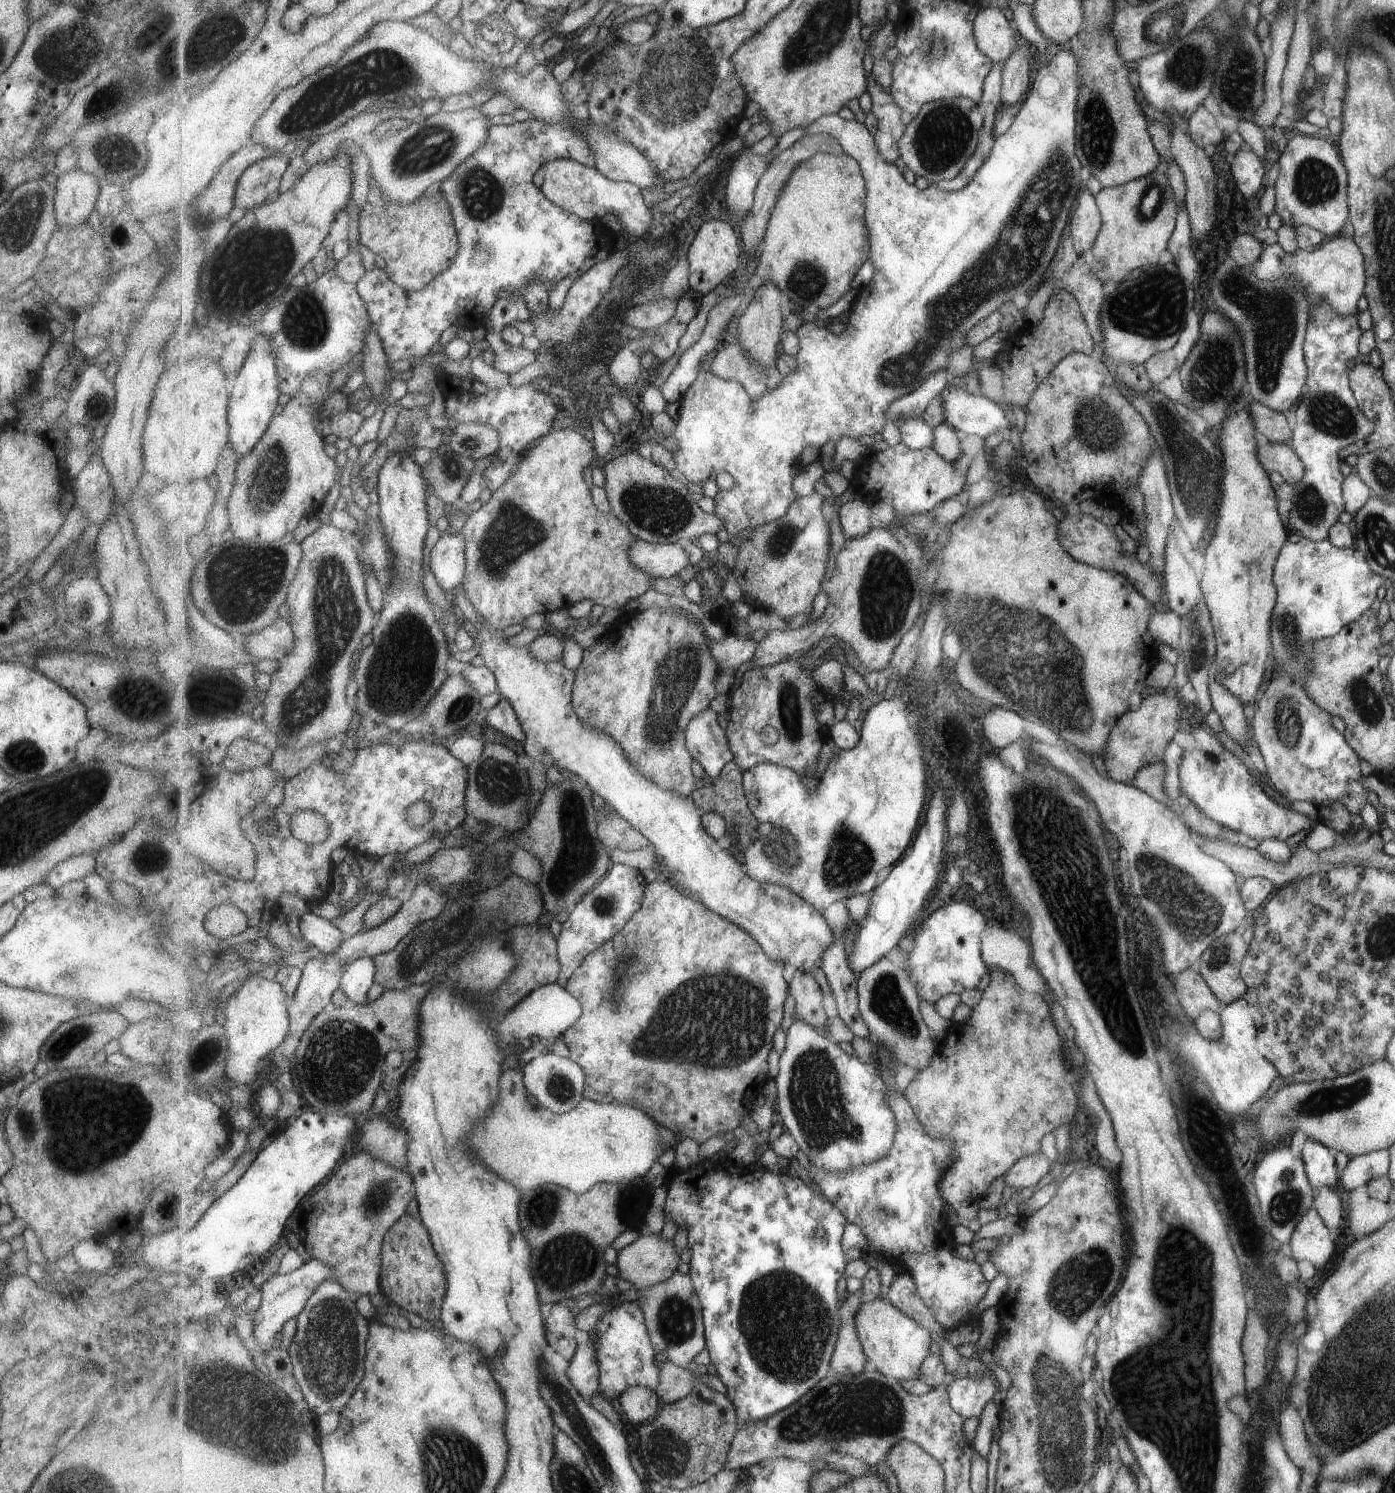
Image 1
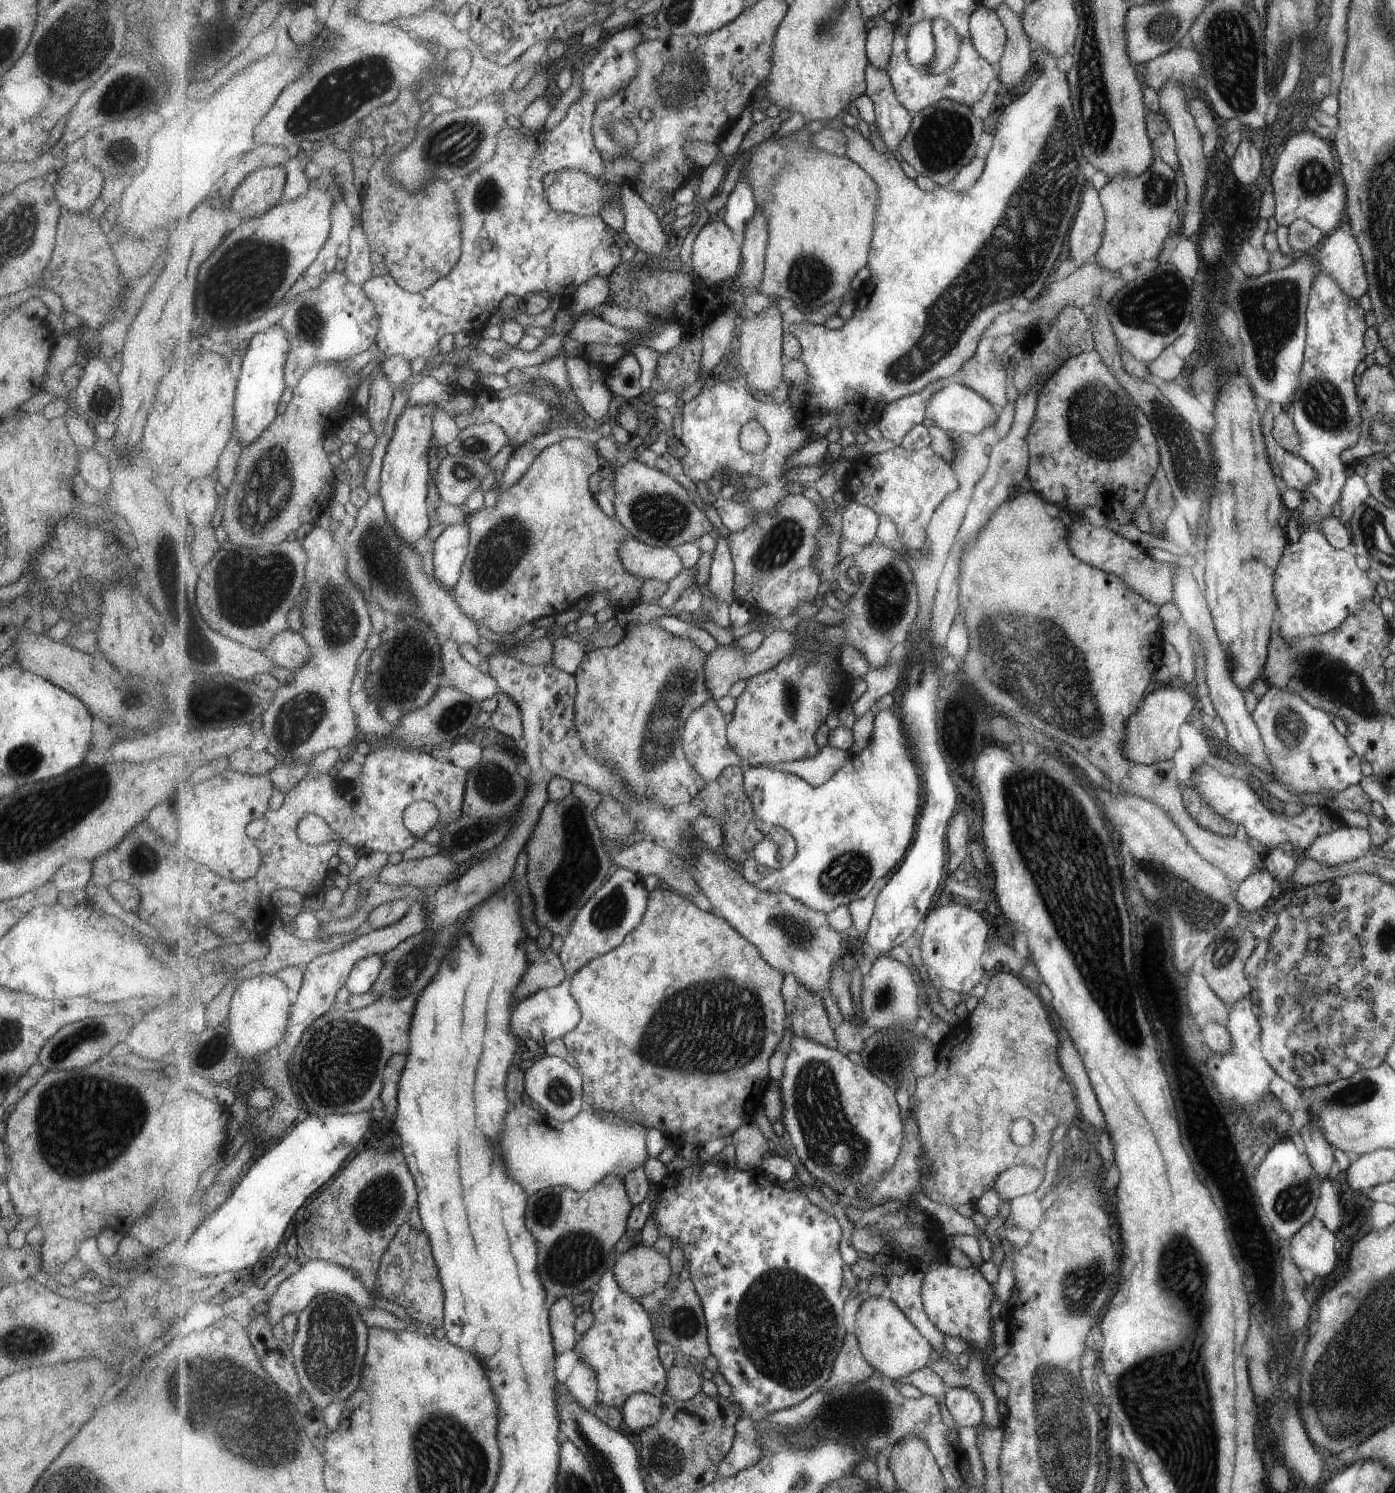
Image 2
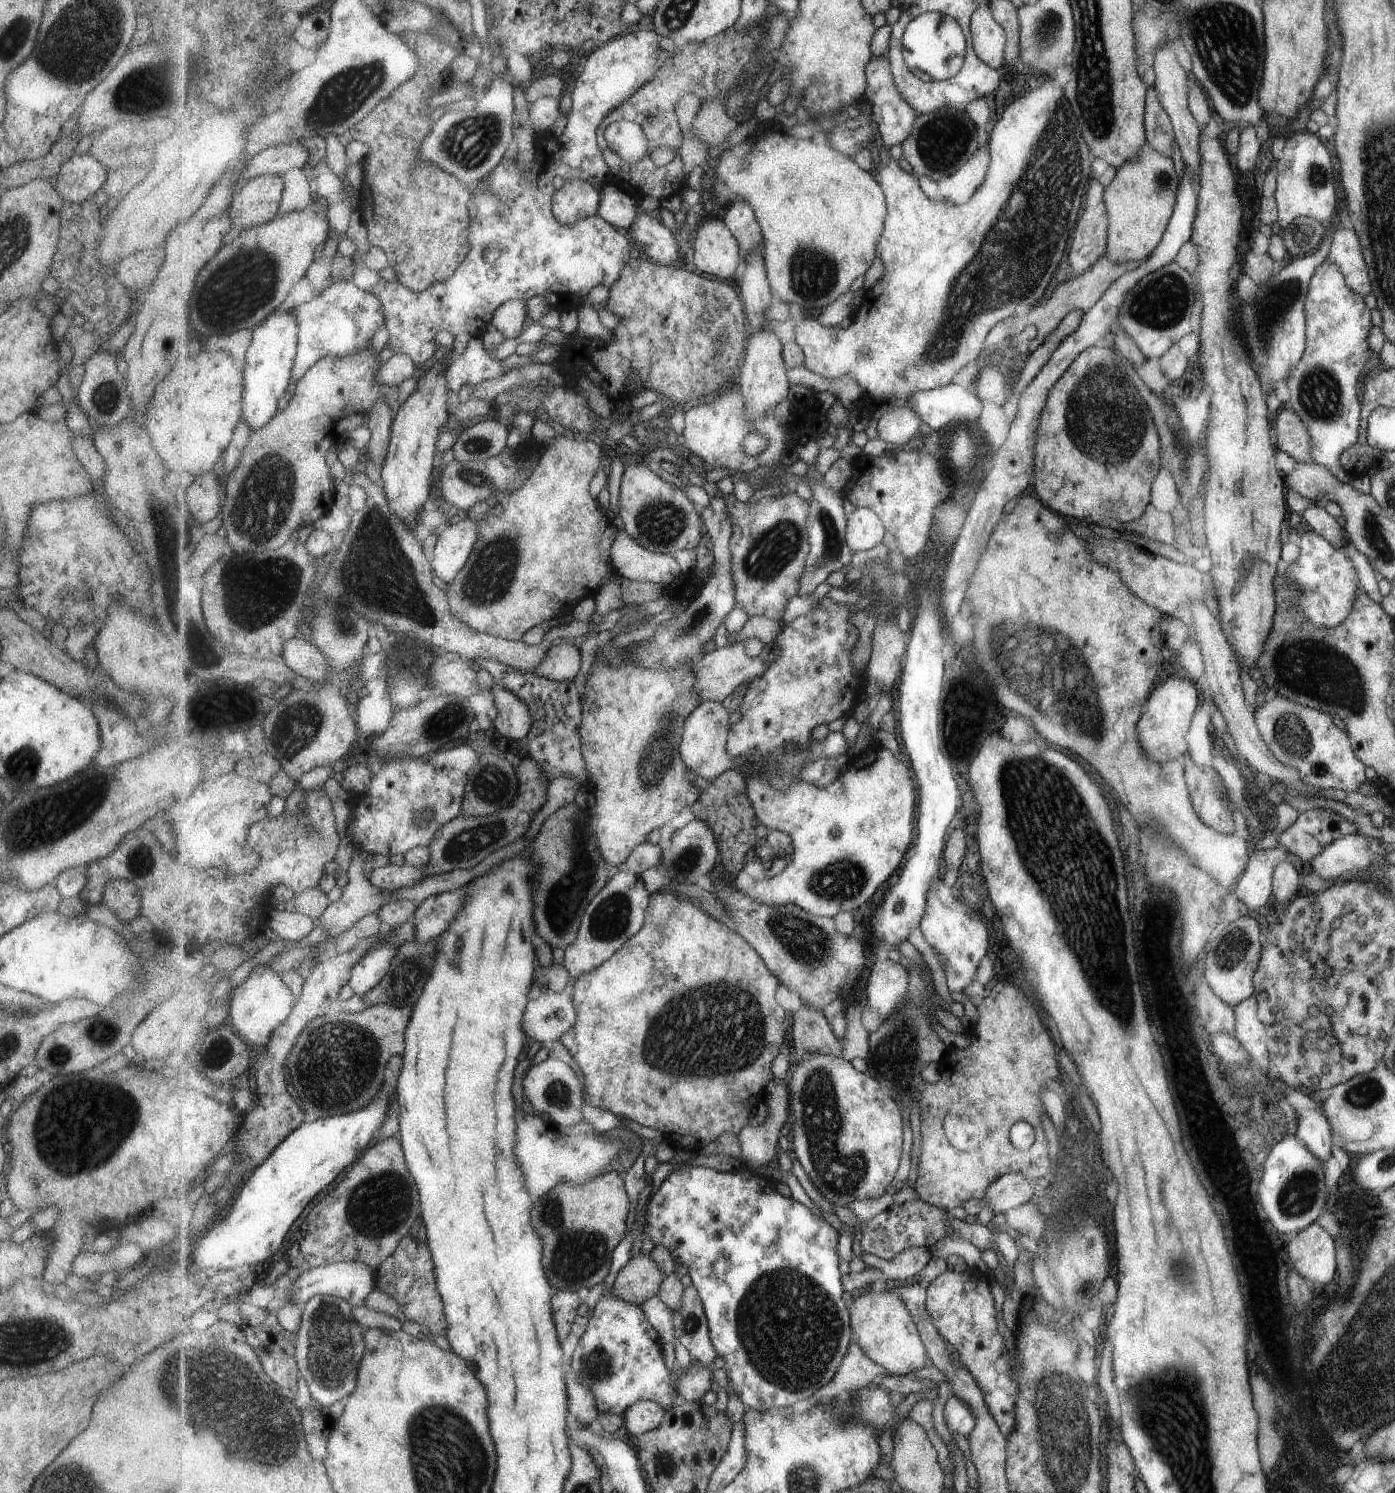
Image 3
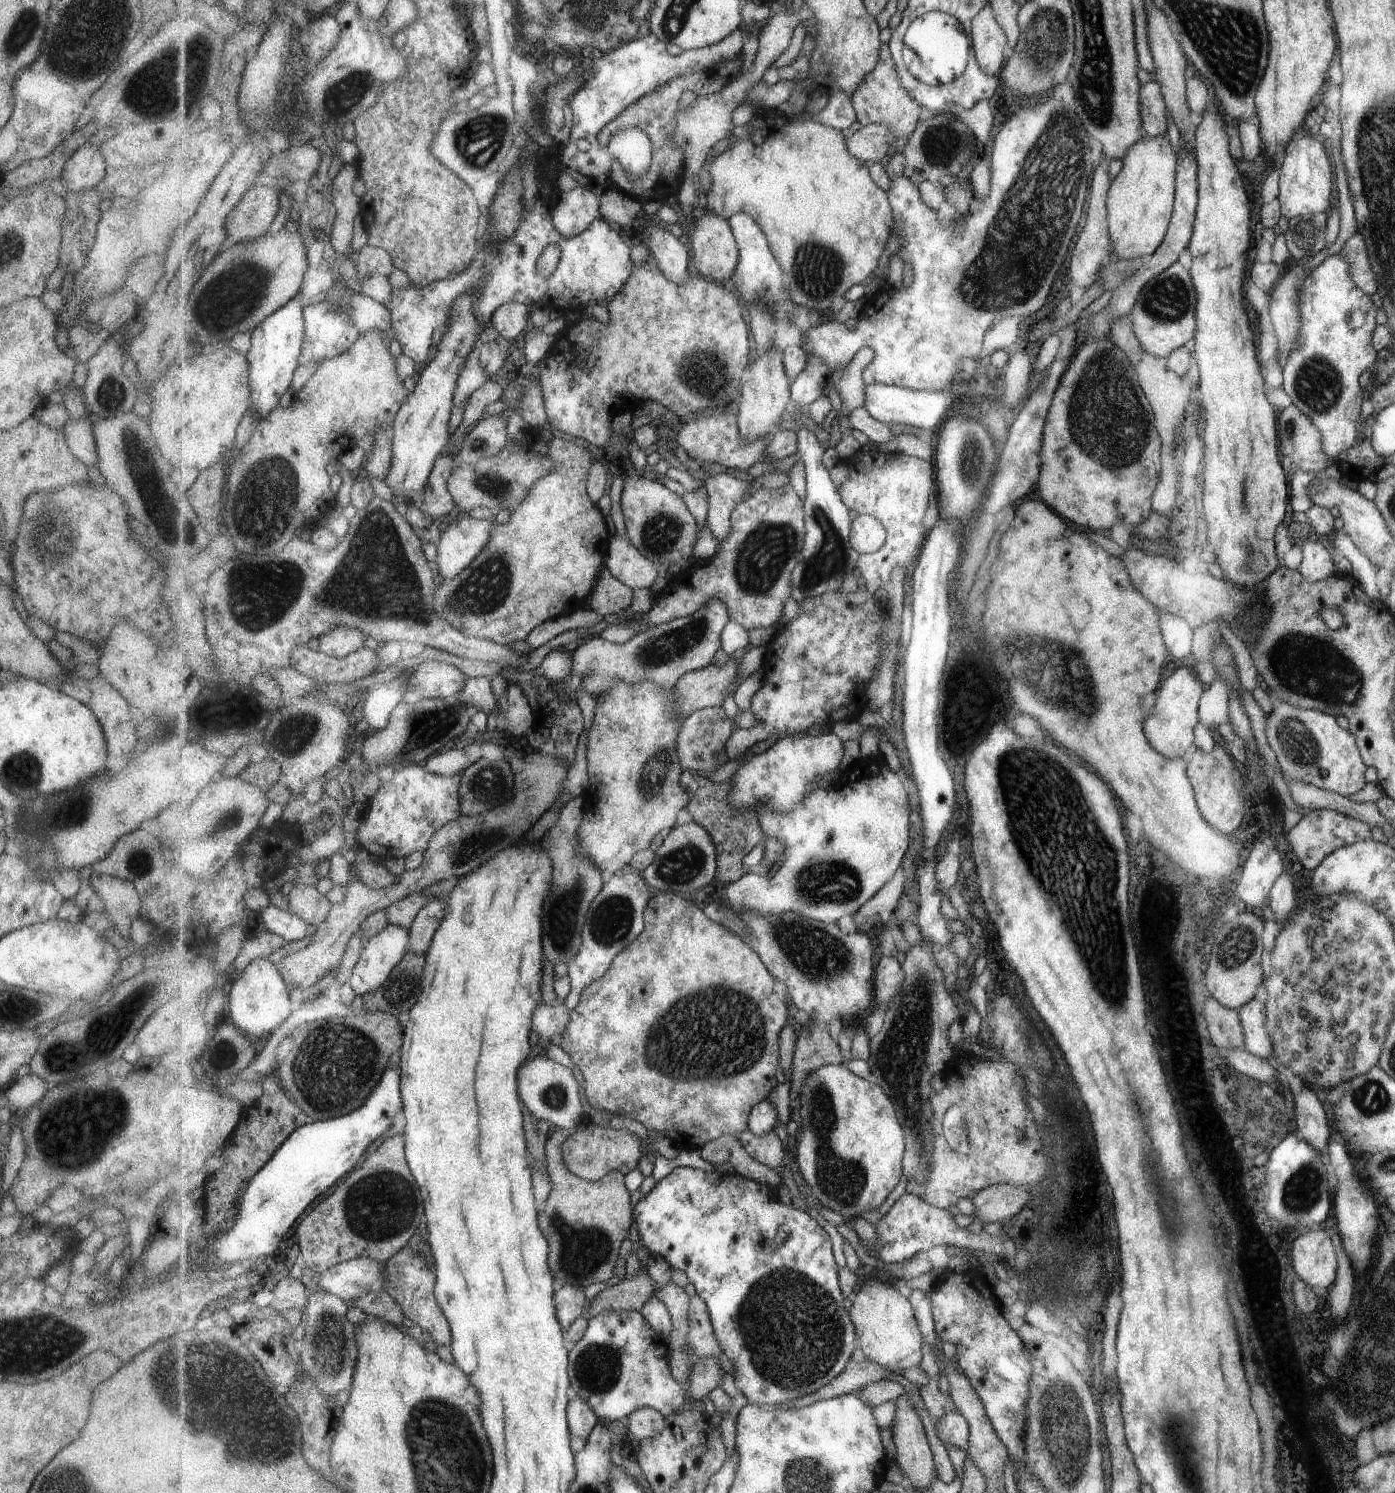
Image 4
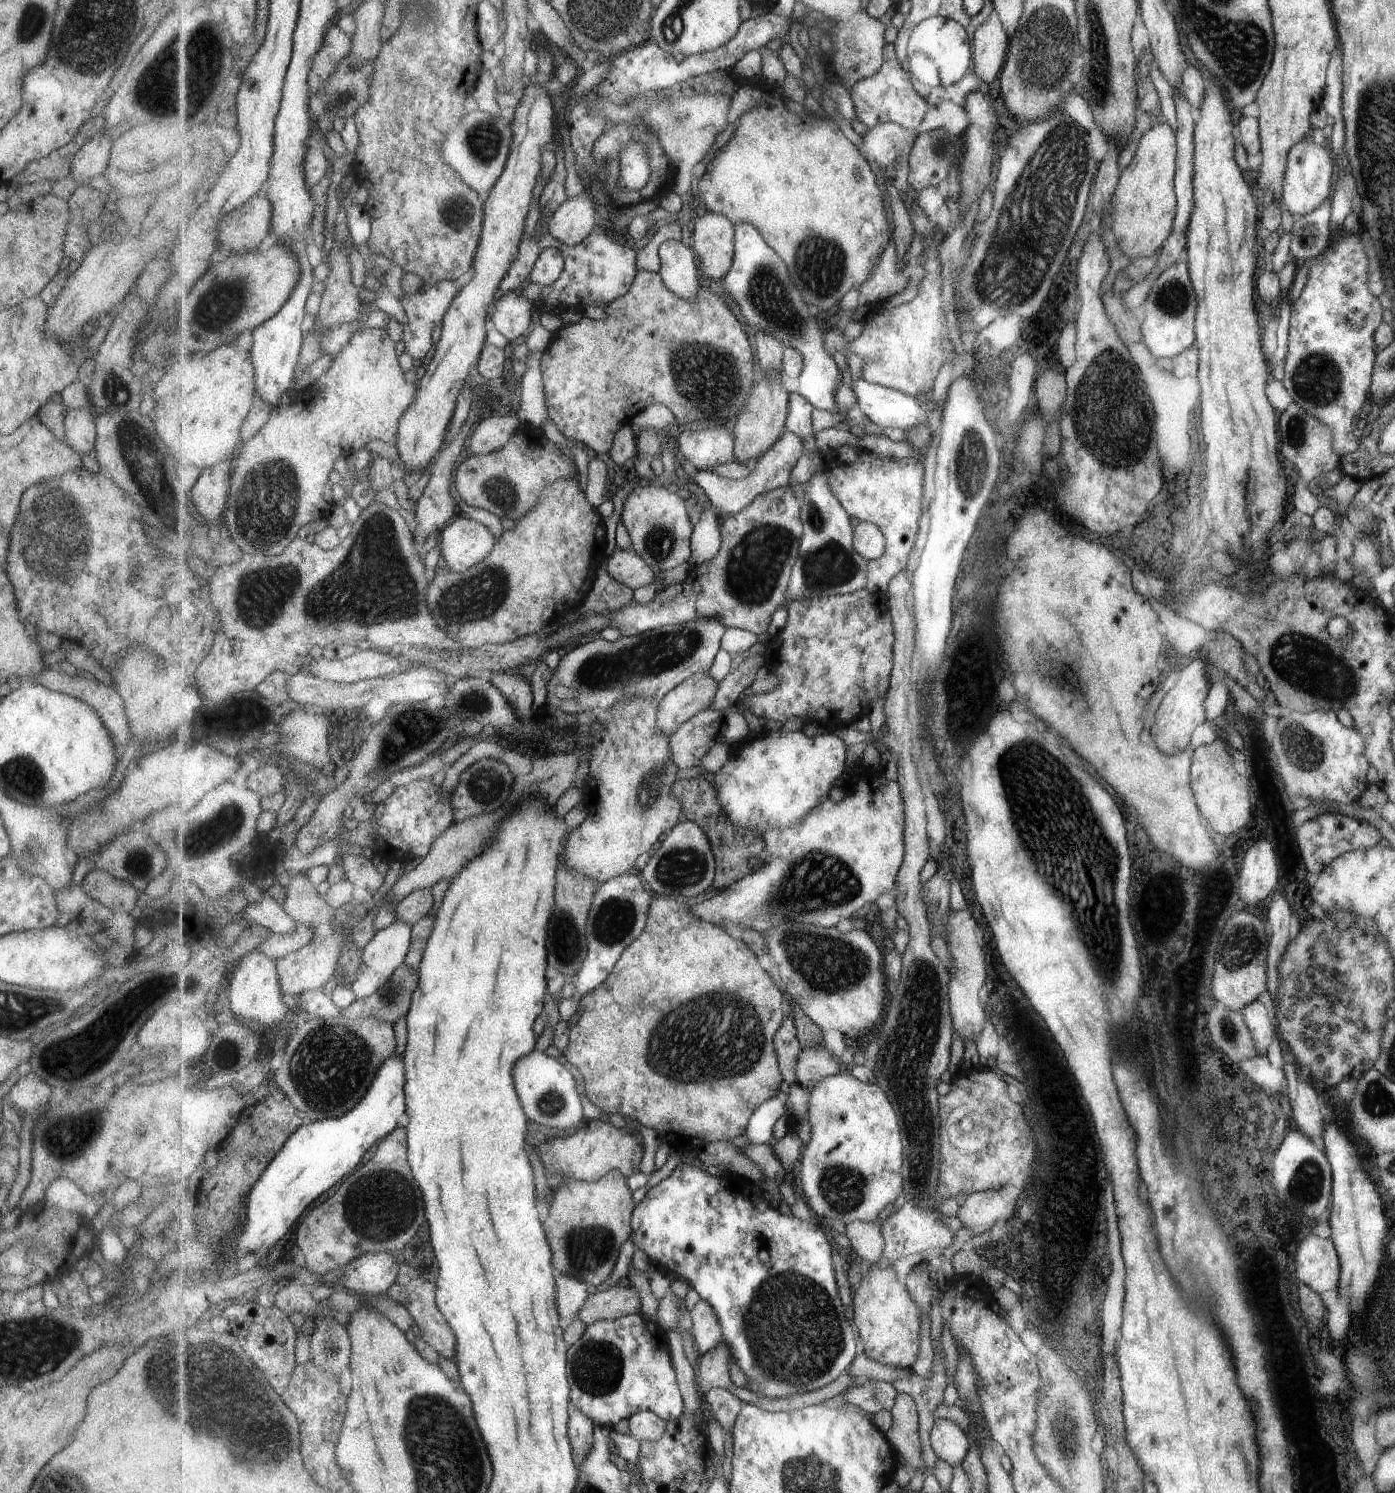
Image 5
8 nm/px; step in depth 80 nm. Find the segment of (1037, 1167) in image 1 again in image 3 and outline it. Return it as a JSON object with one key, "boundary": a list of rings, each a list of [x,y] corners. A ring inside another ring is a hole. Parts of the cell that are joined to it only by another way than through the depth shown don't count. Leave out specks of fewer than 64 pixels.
{"boundary":[[[1005,1173],[988,1186],[982,1203],[987,1203],[994,1215],[1004,1214],[1009,1208],[1027,1202],[1033,1196],[1034,1184],[1019,1173]]]}

